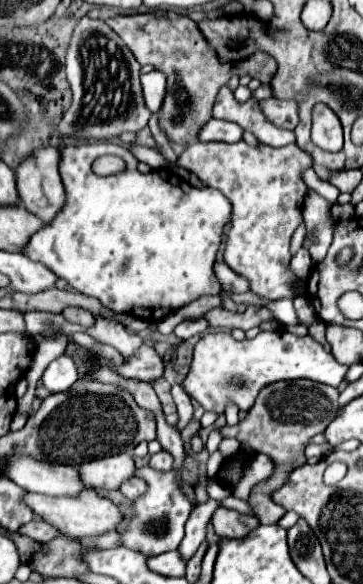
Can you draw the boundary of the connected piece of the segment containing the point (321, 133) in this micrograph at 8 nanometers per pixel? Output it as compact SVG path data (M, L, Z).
M317 103L313 107L311 135L313 135L313 143L325 151L341 151L341 147L343 147L341 121L323 103Z

